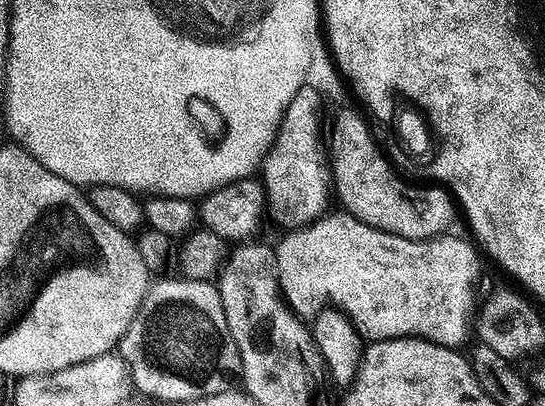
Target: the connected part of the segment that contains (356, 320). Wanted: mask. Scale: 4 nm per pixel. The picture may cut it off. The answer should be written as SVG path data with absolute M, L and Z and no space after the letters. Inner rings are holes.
M338 213L339 215L324 214L313 223L307 224L306 227L297 227L286 232L287 235L280 243L274 244L275 248L275 268L279 274L279 287L283 291L283 297L287 304L296 315L304 320L314 320L320 311L324 310L331 304L338 307L360 331L371 341L382 341L384 339L401 339L404 337L418 337L427 339L430 343L439 343L442 347L462 348L462 343L466 341L467 334L472 334L473 320L477 315L477 303L475 305L475 286L479 283L479 274L483 271L483 263L479 260L480 252L477 250L476 244L470 238L458 239L452 233L444 233L434 239L406 239L405 237L397 237L393 233L385 233L376 227L365 225L359 219L354 219L352 215L346 213Z

